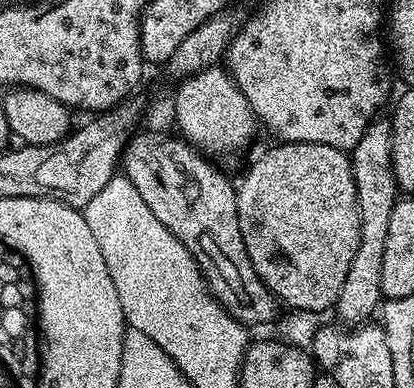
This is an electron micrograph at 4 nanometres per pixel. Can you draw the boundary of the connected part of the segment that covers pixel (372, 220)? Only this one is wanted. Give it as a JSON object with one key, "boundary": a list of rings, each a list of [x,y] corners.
{"boundary":[[[377,117],[362,133],[362,141],[350,152],[354,185],[358,189],[358,213],[360,214],[360,240],[358,253],[350,261],[346,281],[334,304],[334,312],[341,324],[360,325],[371,320],[381,310],[382,256],[386,250],[386,232],[390,226],[390,213],[398,198],[398,188],[392,168],[392,124],[387,118]]]}

